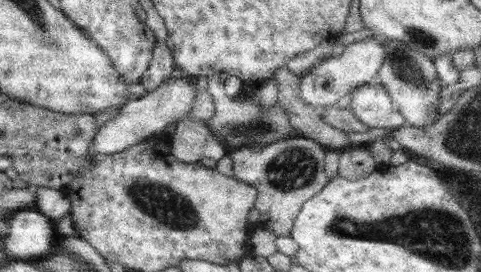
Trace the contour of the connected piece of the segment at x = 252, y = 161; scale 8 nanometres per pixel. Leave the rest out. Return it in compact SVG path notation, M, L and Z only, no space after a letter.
M303 136L277 140L261 151L242 147L229 153L233 161L233 177L256 188L254 207L260 212L260 225L277 236L289 236L294 220L305 201L320 193L329 182L324 173L324 159L329 150Z

